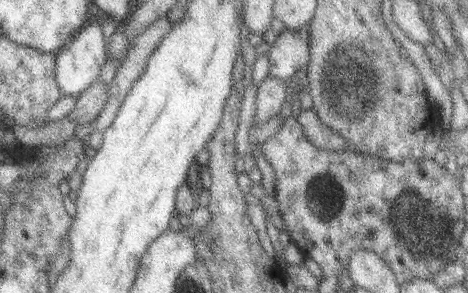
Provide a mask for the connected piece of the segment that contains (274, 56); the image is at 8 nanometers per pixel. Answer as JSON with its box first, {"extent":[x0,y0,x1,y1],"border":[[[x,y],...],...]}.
{"extent":[267,24,309,81],"border":[[[309,24],[296,30],[280,30],[267,51],[268,76],[286,81],[294,72],[304,71],[309,61]]]}

